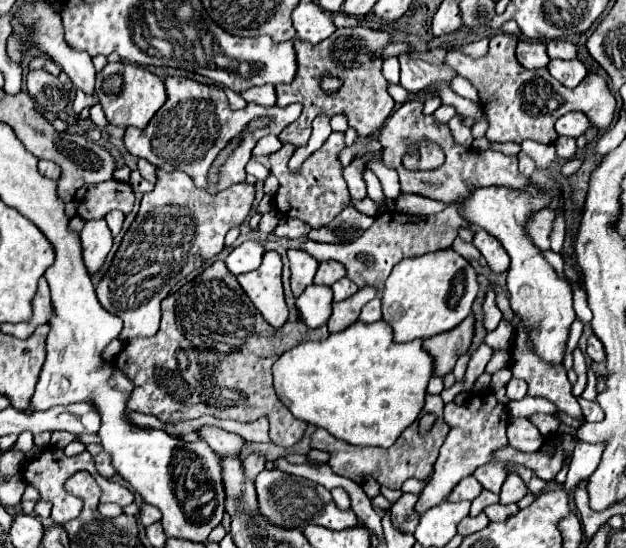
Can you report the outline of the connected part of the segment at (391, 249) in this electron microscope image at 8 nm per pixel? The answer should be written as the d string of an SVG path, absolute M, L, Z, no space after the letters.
M454 204L446 206L442 212L428 216L428 218L414 218L408 214L400 214L400 212L382 212L376 216L374 224L356 240L356 242L348 242L348 244L320 244L320 242L312 242L308 240L302 250L306 250L308 254L312 254L318 262L322 260L338 260L344 264L346 268L346 276L360 288L364 286L372 286L378 292L382 292L382 286L388 278L388 274L392 272L394 264L398 264L402 258L406 256L420 256L426 252L434 252L440 248L450 248L452 242L458 236L458 230L468 228L472 230L474 226L460 216L458 208Z

